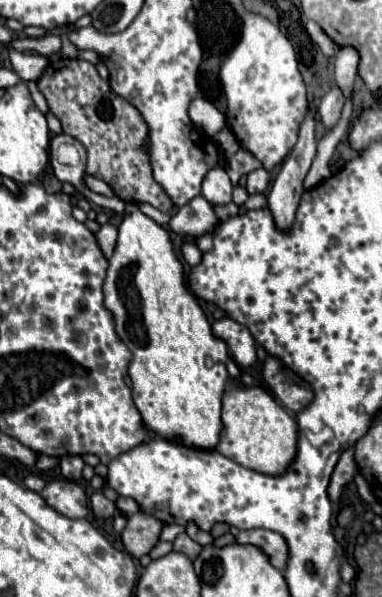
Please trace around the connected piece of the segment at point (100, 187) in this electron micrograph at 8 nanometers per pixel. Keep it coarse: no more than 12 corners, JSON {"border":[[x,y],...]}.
{"border":[[85,176],[89,190],[97,194],[113,196],[103,180],[95,176]]}

